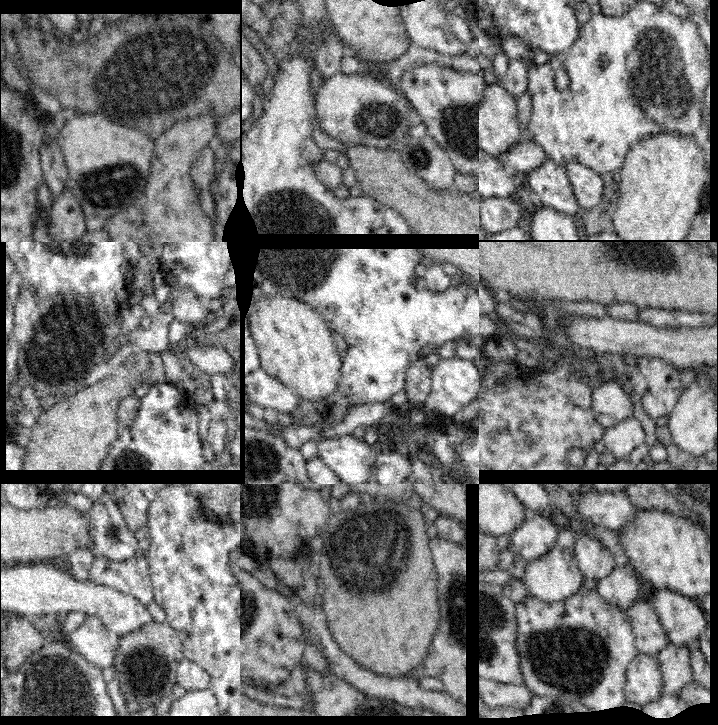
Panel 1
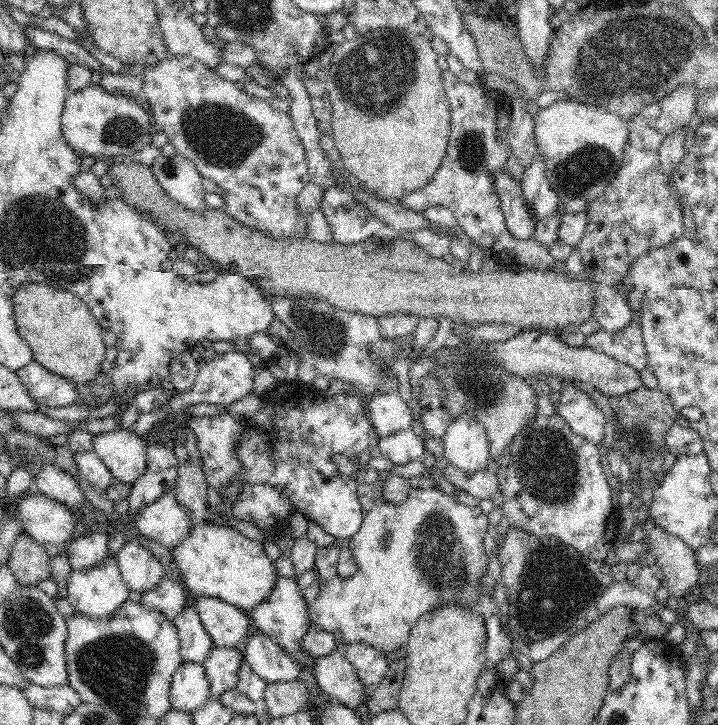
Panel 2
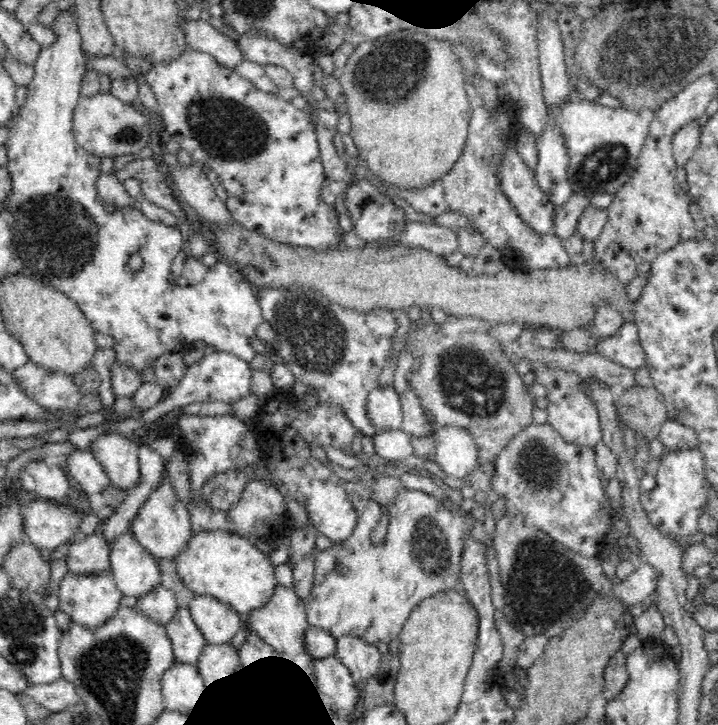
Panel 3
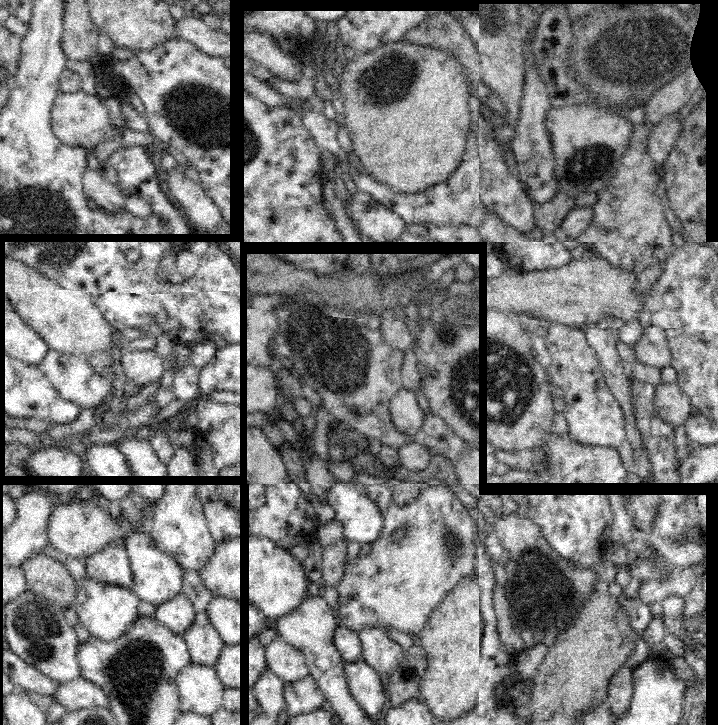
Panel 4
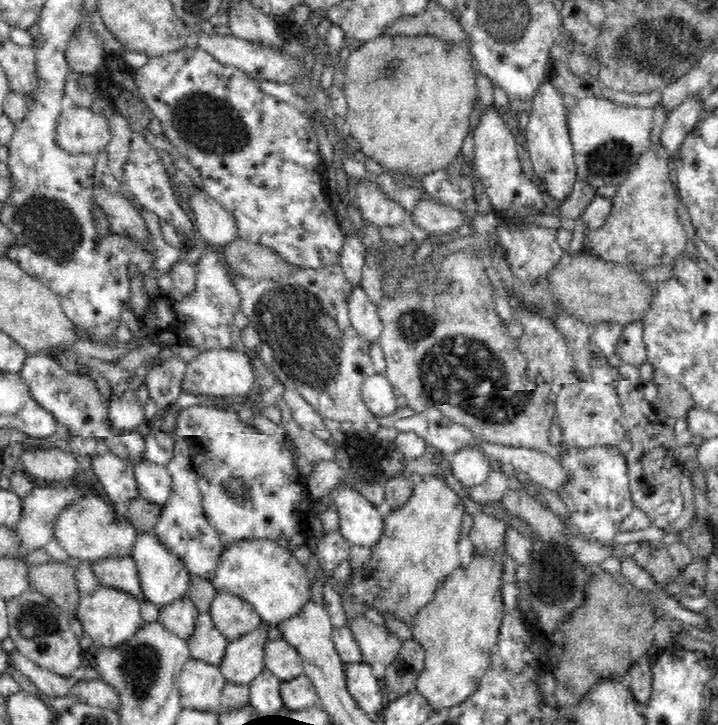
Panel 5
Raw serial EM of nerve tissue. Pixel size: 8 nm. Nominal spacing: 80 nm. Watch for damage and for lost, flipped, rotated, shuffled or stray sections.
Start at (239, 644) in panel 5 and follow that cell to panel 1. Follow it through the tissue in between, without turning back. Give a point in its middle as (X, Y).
(675, 659)

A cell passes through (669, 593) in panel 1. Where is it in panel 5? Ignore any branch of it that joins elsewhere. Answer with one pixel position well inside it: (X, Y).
(233, 617)

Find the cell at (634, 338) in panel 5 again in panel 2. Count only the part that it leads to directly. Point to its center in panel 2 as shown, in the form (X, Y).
(627, 346)

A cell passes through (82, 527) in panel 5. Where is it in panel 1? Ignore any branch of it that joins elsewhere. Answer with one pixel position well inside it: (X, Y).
(492, 507)

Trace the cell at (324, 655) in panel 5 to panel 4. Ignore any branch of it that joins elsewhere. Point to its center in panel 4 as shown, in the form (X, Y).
(310, 629)

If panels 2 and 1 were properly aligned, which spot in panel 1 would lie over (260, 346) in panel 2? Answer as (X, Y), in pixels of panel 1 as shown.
(487, 332)

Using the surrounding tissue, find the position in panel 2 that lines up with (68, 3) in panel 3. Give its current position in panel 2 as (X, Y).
(57, 3)

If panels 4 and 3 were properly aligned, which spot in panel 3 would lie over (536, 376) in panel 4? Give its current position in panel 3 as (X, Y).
(517, 376)

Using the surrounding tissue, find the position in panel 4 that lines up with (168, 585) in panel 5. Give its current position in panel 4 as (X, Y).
(169, 587)

